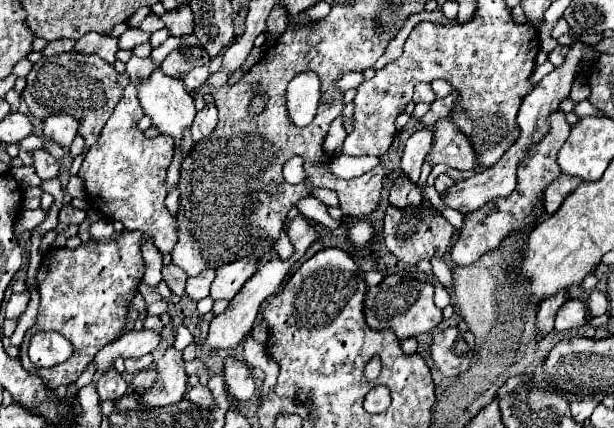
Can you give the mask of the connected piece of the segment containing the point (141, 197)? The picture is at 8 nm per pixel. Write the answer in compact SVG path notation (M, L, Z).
M132 56L126 64L130 84L124 90L116 110L108 118L98 142L88 150L78 176L84 180L86 194L92 206L110 220L120 220L126 230L140 230L148 234L162 254L172 252L176 236L176 218L170 216L164 198L166 198L166 170L172 162L174 148L172 140L166 136L144 138L136 128L138 118L142 118L142 106L138 102L138 78L148 78L154 70L150 58Z

